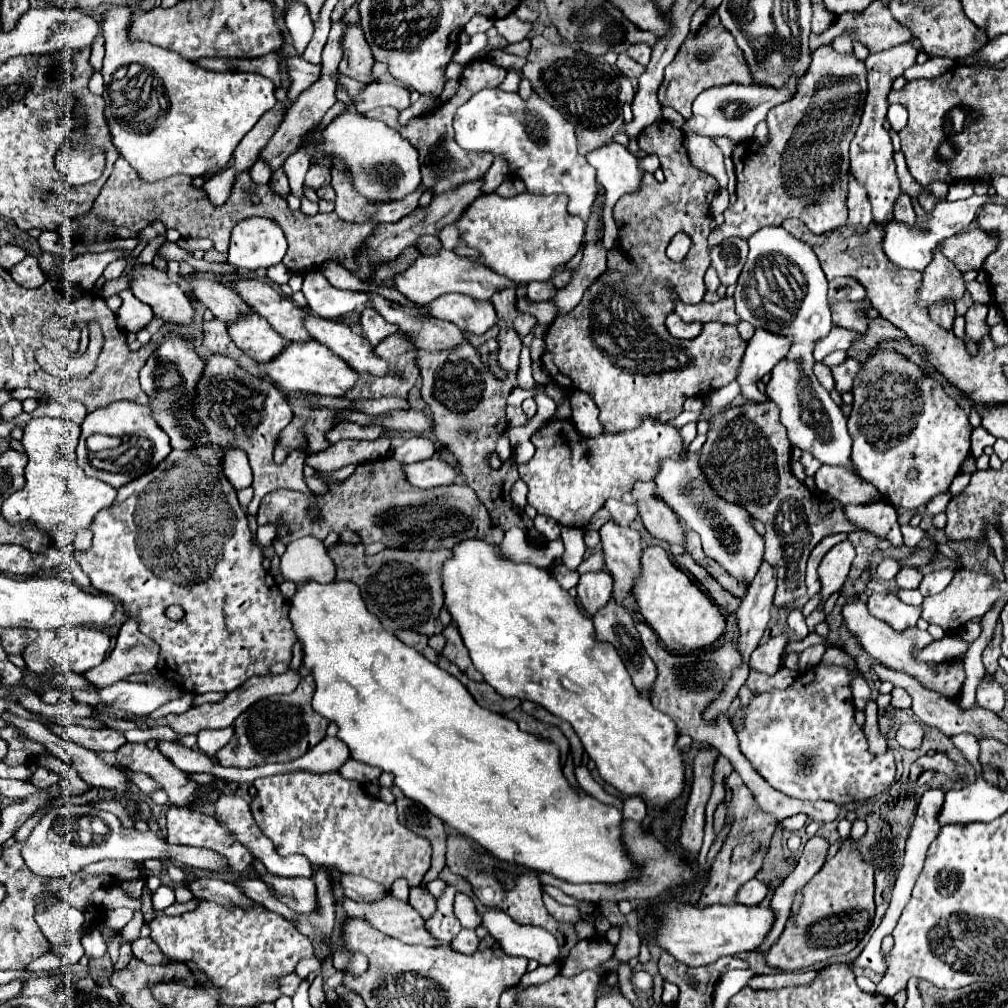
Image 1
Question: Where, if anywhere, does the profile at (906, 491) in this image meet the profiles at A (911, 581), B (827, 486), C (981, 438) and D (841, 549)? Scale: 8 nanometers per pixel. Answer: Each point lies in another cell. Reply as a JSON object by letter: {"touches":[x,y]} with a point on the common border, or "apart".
{"A":"apart","B":{"touches":[870,483]},"C":{"touches":[970,441]},"D":"apart"}

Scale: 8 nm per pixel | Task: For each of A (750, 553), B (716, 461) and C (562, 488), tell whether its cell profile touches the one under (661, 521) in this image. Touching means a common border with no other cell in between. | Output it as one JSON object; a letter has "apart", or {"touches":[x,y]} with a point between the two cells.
{"A":{"touches":[665,503]},"B":"apart","C":{"touches":[640,481]}}

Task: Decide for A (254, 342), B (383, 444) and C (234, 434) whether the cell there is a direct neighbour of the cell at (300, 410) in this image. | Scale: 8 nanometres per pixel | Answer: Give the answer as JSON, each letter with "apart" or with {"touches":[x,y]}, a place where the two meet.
{"A":"apart","B":{"touches":[318,451]},"C":{"touches":[278,440]}}

